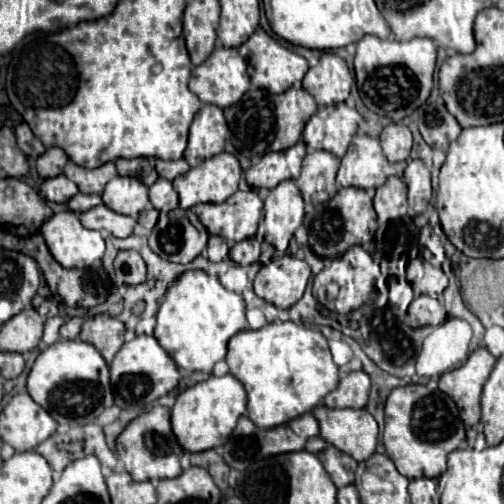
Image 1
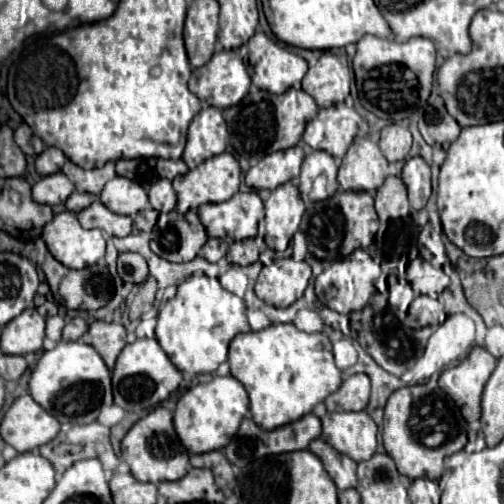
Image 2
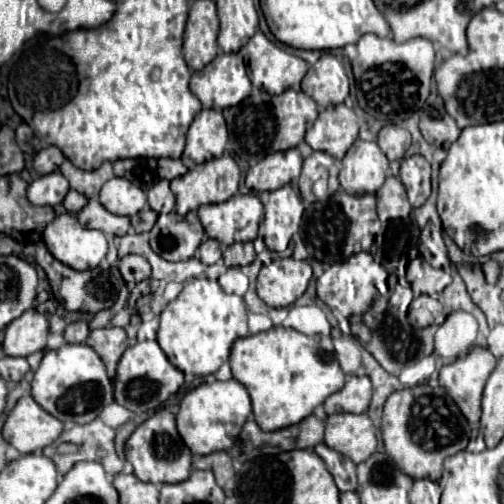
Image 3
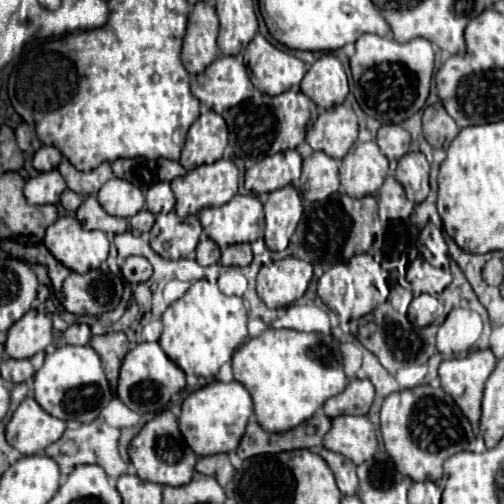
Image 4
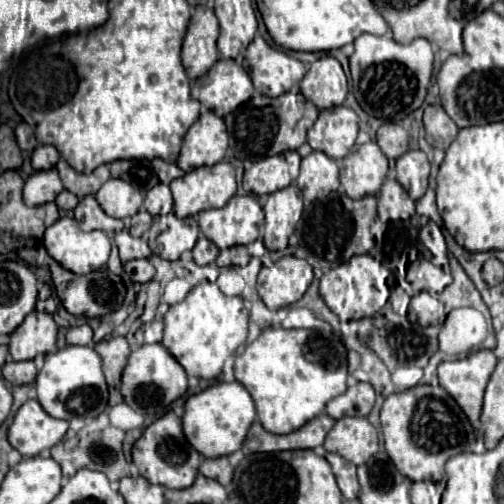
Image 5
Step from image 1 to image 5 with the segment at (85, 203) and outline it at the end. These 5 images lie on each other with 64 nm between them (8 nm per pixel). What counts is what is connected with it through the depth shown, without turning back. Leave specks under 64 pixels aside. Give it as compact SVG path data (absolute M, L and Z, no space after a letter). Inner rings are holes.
M62 190L58 196L56 196L56 206L58 208L62 208L62 210L74 210L76 208L76 204L78 204L78 198L72 194L72 192L68 192L68 190Z

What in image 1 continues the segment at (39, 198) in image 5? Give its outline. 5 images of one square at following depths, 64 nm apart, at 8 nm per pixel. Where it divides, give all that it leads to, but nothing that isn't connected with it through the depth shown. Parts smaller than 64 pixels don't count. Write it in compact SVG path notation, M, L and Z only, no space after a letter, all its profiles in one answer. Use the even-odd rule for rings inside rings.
M64 174L60 176L54 176L54 178L46 178L40 188L38 188L38 194L42 198L46 198L48 202L58 202L58 204L64 204L68 202L74 194L78 194L78 188L72 180L68 180Z

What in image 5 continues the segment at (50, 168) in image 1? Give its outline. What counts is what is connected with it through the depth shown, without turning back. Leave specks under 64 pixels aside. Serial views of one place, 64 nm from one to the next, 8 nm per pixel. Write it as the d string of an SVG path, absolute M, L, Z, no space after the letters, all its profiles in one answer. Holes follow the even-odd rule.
M38 146L32 152L32 166L34 166L34 170L48 170L48 168L56 166L58 158L60 158L60 154L54 146Z

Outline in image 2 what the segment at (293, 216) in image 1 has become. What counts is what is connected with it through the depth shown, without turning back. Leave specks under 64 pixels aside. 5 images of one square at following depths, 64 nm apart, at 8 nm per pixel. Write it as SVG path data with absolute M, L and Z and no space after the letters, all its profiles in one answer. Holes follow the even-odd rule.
M286 182L270 192L270 198L264 202L266 210L266 236L264 242L268 248L284 252L294 232L300 226L304 214L304 202L298 188L292 182Z

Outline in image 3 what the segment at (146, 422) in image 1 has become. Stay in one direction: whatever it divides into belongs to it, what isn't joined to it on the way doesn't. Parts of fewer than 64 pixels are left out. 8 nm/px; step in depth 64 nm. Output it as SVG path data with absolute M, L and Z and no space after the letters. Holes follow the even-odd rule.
M166 408L158 410L152 418L142 422L134 430L134 434L128 438L126 448L128 448L126 460L132 462L134 474L144 482L178 484L178 482L184 482L192 472L192 452L188 446L184 446L180 434L176 430L174 414Z

